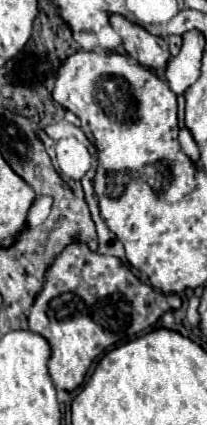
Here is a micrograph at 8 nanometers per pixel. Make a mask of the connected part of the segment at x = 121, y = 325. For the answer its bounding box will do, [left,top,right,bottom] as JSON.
[29,244,179,390]

